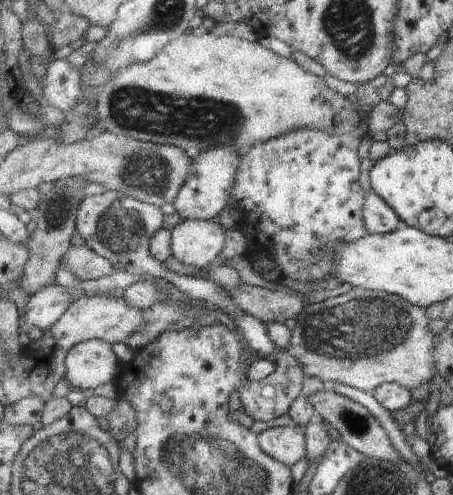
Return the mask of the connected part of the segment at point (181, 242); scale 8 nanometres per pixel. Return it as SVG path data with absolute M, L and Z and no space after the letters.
M219 218L213 220L183 220L172 230L171 250L172 256L181 264L205 270L217 264L219 254L225 250L225 228Z

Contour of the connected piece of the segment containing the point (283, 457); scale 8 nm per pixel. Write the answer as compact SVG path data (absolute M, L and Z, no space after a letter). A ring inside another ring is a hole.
M297 423L268 428L258 435L263 450L289 467L301 462L307 454L306 430Z

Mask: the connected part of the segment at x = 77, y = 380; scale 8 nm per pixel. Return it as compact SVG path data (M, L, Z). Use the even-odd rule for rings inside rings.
M104 340L83 341L60 357L66 368L65 378L81 390L117 381L121 361L113 345Z

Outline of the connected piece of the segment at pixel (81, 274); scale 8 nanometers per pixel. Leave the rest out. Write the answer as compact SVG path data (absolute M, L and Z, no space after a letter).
M83 245L71 247L62 260L63 266L73 272L79 280L94 281L99 278L105 278L118 269L111 264L104 256L91 250L89 246Z

